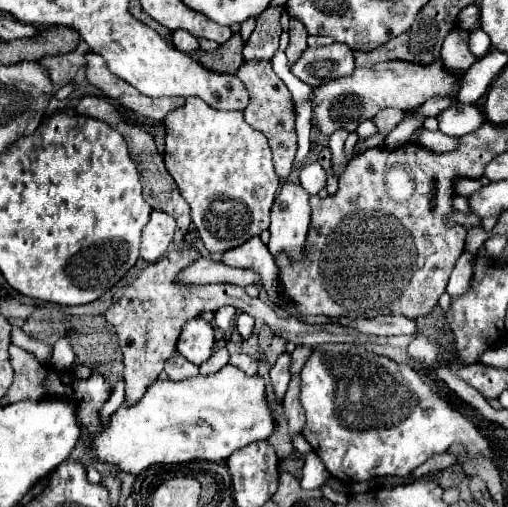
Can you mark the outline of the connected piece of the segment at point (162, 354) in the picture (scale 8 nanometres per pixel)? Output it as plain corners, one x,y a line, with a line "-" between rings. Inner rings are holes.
172,249
168,251
160,261
150,263
138,279
128,285
118,301
112,303
112,307
106,311
106,323
114,329
114,333
120,339
120,349
124,355
124,381
126,381
126,401
136,403
146,387
158,379
158,375
164,369
164,361
174,355
176,341
182,331
182,325
198,317
204,311
216,311
224,305
234,305
236,309
252,315
254,319
262,321
270,327
270,331
284,339
286,343
294,345
318,345
318,343
348,343
362,347
366,351
374,351
378,355
384,355
388,359
394,359
402,365
410,367
424,367
422,361
414,359
408,353
408,345
414,341
414,337
374,337
374,335
362,335
360,331
354,331
352,327
342,325
308,325
294,317
280,317
276,313
276,307
270,303
264,303
262,299
248,297
244,287
234,287
232,283
214,283
206,287
186,287
184,283
178,283
178,273
186,269
190,263
198,261
200,251
196,249

